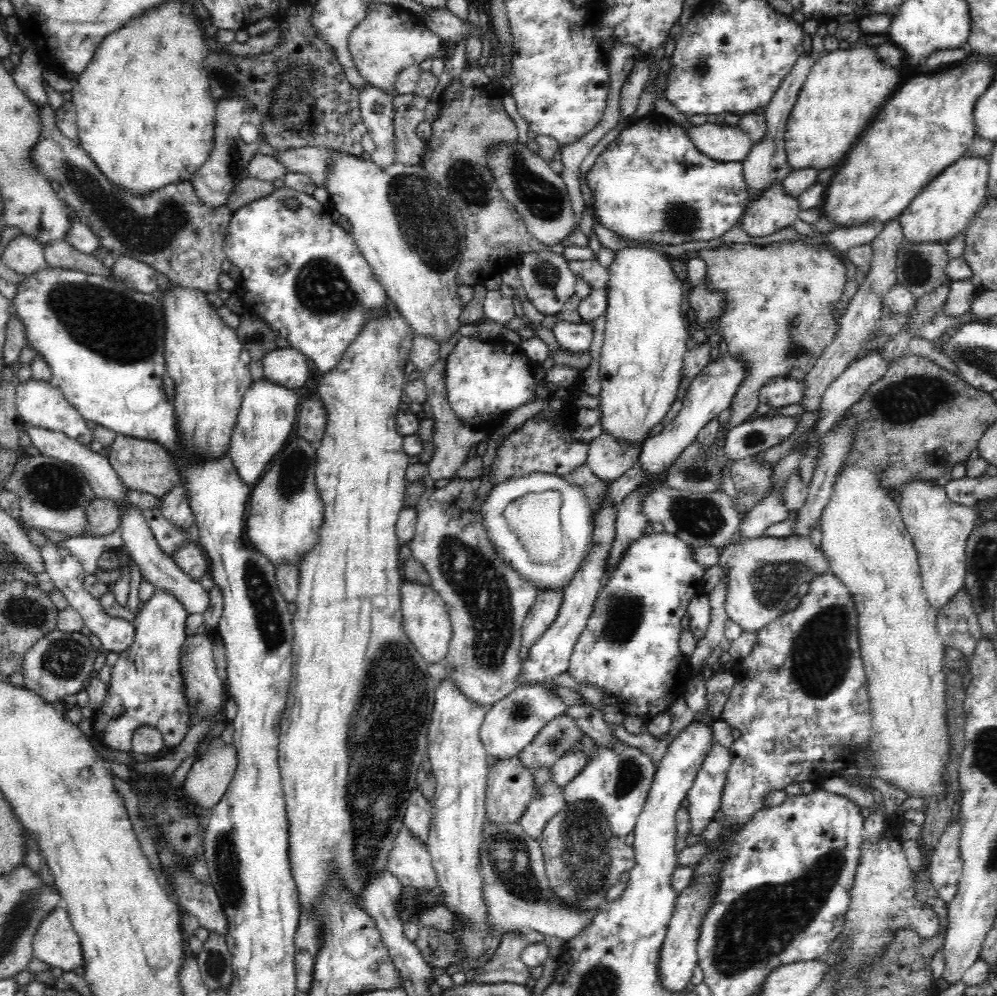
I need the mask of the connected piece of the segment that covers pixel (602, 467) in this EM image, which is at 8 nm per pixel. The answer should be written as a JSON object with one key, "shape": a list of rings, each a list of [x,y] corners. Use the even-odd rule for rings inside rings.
{"shape":[[[601,433],[589,444],[587,466],[600,479],[604,488],[608,488],[608,484],[614,483],[626,470],[633,468],[641,454],[641,446],[637,448],[618,443],[608,433]]]}

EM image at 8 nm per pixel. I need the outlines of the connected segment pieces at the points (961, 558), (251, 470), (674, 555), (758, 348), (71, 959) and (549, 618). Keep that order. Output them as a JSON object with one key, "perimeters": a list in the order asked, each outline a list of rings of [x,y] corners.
{"perimeters":[[[[924,480],[909,482],[902,487],[899,503],[901,518],[917,550],[917,561],[923,581],[923,590],[936,614],[952,602],[964,587],[967,538],[975,529],[977,514],[970,506],[950,502],[944,488],[932,486]]],[[[264,378],[253,382],[243,394],[239,417],[231,434],[229,458],[246,485],[258,483],[279,451],[287,446],[290,431],[296,424],[296,405],[294,390]]],[[[665,531],[647,534],[630,543],[606,586],[599,591],[587,625],[575,642],[567,672],[582,684],[608,690],[606,694],[618,698],[617,705],[626,715],[646,718],[667,711],[672,701],[682,696],[691,679],[691,665],[681,653],[679,638],[680,622],[688,605],[705,585],[706,566],[698,563],[694,554],[695,549],[686,541]]],[[[872,221],[862,223],[857,227],[850,227],[849,229],[838,227],[836,229],[832,229],[830,232],[826,232],[825,234],[805,235],[803,239],[784,239],[779,243],[772,242],[771,244],[765,246],[754,246],[754,244],[749,243],[731,245],[726,249],[717,249],[716,251],[701,250],[698,257],[704,260],[706,265],[703,284],[708,290],[718,290],[718,293],[722,294],[722,299],[726,302],[725,310],[722,310],[721,318],[718,320],[718,324],[720,324],[719,329],[721,330],[721,337],[726,341],[728,346],[728,354],[733,354],[734,358],[741,358],[741,360],[744,361],[744,371],[746,371],[746,374],[744,374],[744,380],[740,382],[738,390],[736,390],[736,394],[731,402],[732,417],[730,423],[728,424],[728,429],[732,428],[732,426],[738,426],[738,424],[746,422],[748,416],[750,416],[752,412],[756,412],[758,404],[760,404],[759,390],[767,380],[776,377],[788,377],[794,369],[804,369],[804,371],[808,372],[808,370],[813,368],[815,362],[819,359],[819,356],[822,356],[824,349],[834,340],[835,333],[837,333],[837,331],[834,330],[837,330],[839,327],[840,316],[842,316],[842,313],[837,311],[837,307],[844,292],[847,277],[846,262],[841,261],[841,256],[846,253],[846,250],[852,250],[854,247],[872,244],[874,239],[882,232],[884,225],[884,223]]],[[[63,904],[40,923],[33,941],[33,957],[62,972],[82,970],[81,940],[76,935]]],[[[565,588],[542,591],[530,607],[524,619],[521,632],[521,645],[529,648],[541,634],[554,622],[564,600]]]]}

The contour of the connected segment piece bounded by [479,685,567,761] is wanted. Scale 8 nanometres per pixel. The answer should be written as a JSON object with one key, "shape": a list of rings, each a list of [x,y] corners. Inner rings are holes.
{"shape":[[[541,685],[522,686],[488,709],[479,738],[487,756],[496,756],[500,761],[508,760],[516,757],[522,749],[526,749],[548,722],[566,712],[567,706],[559,700],[555,690],[547,690]]]}

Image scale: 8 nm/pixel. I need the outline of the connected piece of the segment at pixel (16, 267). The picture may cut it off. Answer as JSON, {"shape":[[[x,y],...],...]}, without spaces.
{"shape":[[[24,234],[14,238],[1,261],[18,274],[34,274],[38,269],[46,267],[42,244]]]}

